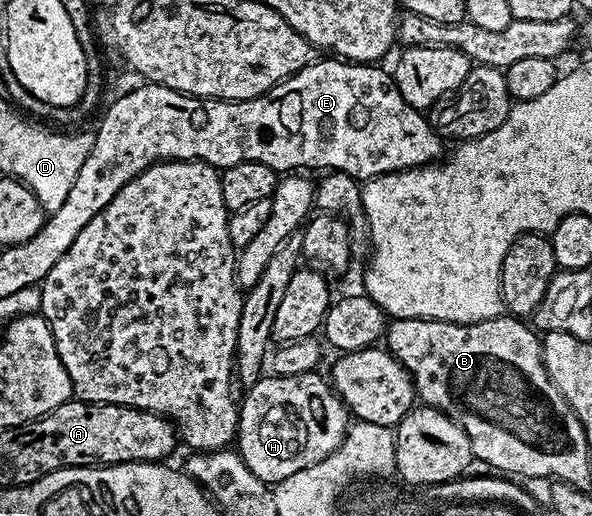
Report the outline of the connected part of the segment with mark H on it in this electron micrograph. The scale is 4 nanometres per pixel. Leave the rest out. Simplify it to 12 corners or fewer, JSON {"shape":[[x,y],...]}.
{"shape":[[318,370],[264,374],[237,450],[268,485],[343,443],[349,412]]}

